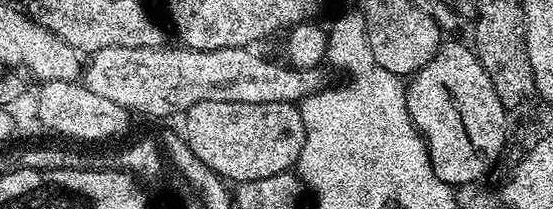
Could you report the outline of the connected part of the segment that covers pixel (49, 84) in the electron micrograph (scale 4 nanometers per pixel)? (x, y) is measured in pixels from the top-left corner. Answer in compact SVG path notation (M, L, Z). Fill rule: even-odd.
M49 80L40 88L43 88L39 92L40 122L71 140L107 140L110 136L121 135L131 124L126 108L95 94L83 82Z

